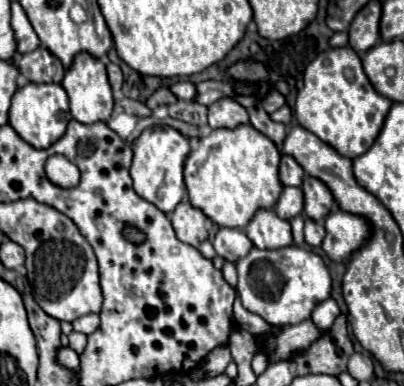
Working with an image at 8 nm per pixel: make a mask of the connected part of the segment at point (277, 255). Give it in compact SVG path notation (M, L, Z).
M286 246L278 250L252 248L244 258L236 262L238 266L238 294L244 308L262 316L268 324L300 324L310 318L312 308L330 296L332 280L324 260L298 246Z

